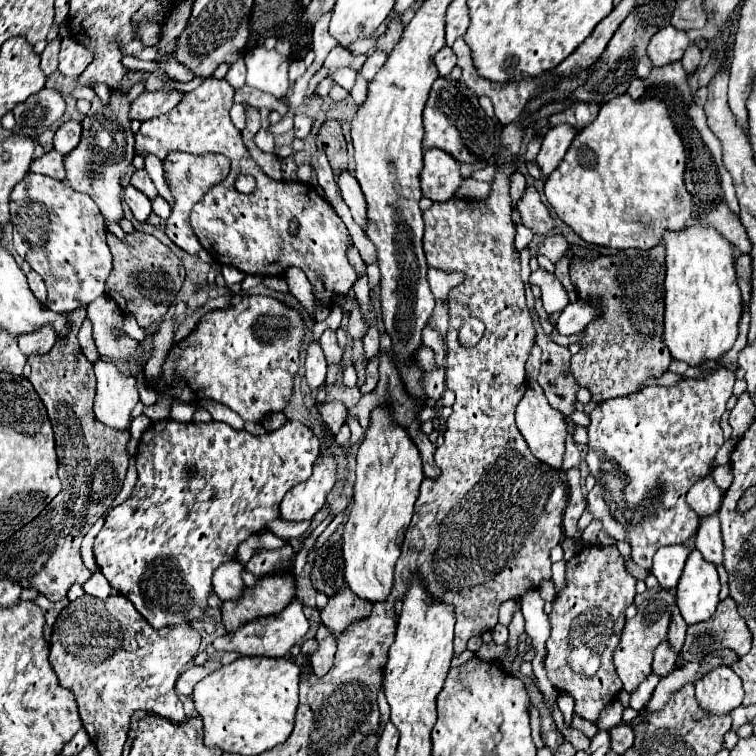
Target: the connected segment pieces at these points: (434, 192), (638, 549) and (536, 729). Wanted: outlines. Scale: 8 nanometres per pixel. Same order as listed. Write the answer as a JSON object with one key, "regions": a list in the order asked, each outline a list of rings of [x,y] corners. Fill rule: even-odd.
{"regions":[[[[442,149],[424,151],[424,167],[420,173],[420,189],[424,197],[432,201],[448,201],[460,183],[460,163],[454,161],[454,157]]],[[[720,367],[716,369],[712,375],[708,375],[706,379],[686,379],[686,381],[680,381],[672,387],[646,387],[642,391],[636,391],[636,393],[630,393],[626,397],[614,397],[614,399],[606,399],[602,401],[590,415],[590,427],[588,427],[588,457],[586,457],[586,463],[590,467],[590,473],[596,477],[596,487],[588,493],[588,507],[590,507],[590,513],[594,515],[594,519],[600,519],[602,525],[604,525],[604,531],[614,537],[616,541],[628,541],[630,547],[632,547],[632,559],[634,563],[638,563],[640,567],[644,569],[650,569],[652,567],[652,557],[656,553],[658,547],[664,547],[664,545],[674,545],[674,543],[686,543],[690,537],[694,537],[694,531],[698,529],[698,515],[690,509],[690,505],[686,503],[686,491],[702,477],[706,477],[710,471],[712,471],[712,465],[714,465],[714,457],[716,457],[716,451],[722,447],[724,443],[724,437],[722,437],[722,427],[720,427],[720,417],[722,413],[726,411],[726,401],[732,397],[732,385],[734,385],[734,371],[732,369],[726,369],[726,367]]],[[[530,705],[528,711],[530,711],[530,725],[532,725],[532,739],[534,739],[536,747],[542,749],[544,747],[544,741],[540,737],[540,717],[538,717],[538,709],[534,705]]]]}

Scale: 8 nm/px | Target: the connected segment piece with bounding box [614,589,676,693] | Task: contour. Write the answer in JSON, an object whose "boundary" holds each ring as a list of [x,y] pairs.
{"boundary":[[[660,589],[656,591],[654,595],[650,595],[642,605],[638,605],[638,613],[634,619],[628,619],[624,629],[622,629],[622,635],[620,635],[620,643],[618,647],[614,649],[614,667],[616,667],[616,673],[622,681],[622,689],[632,693],[650,673],[650,665],[652,665],[652,653],[656,649],[656,645],[666,639],[668,635],[668,623],[670,623],[670,607],[674,605],[676,597],[674,597],[674,591],[668,591],[668,589]]]}

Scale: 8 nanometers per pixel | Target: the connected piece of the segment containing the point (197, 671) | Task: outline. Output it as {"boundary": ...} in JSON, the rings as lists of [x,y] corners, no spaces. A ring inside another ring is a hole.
{"boundary":[[[206,661],[206,663],[202,663],[202,665],[190,667],[188,671],[184,671],[184,673],[178,677],[176,689],[178,689],[182,695],[190,695],[192,689],[194,689],[194,685],[196,685],[198,681],[202,681],[206,675],[210,675],[212,671],[216,671],[218,667],[220,667],[218,661]]]}

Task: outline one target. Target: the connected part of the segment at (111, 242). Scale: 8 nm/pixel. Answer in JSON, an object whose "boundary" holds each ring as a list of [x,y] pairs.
{"boundary":[[[108,233],[106,241],[114,257],[112,273],[106,279],[106,295],[116,301],[122,313],[134,315],[138,325],[146,329],[164,317],[184,283],[186,271],[180,259],[152,235],[128,233],[124,239],[118,239],[116,235]]]}

